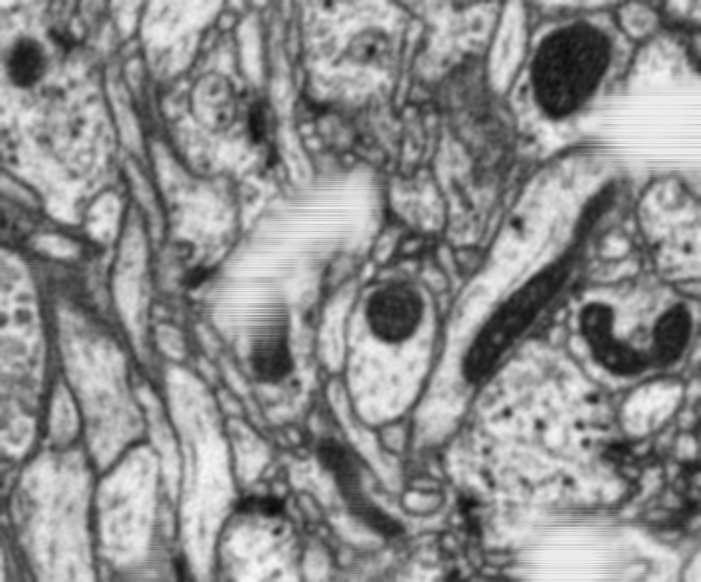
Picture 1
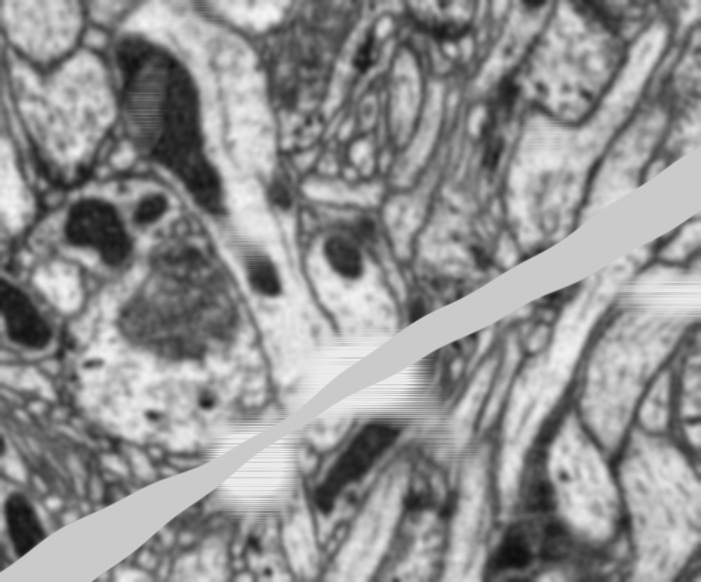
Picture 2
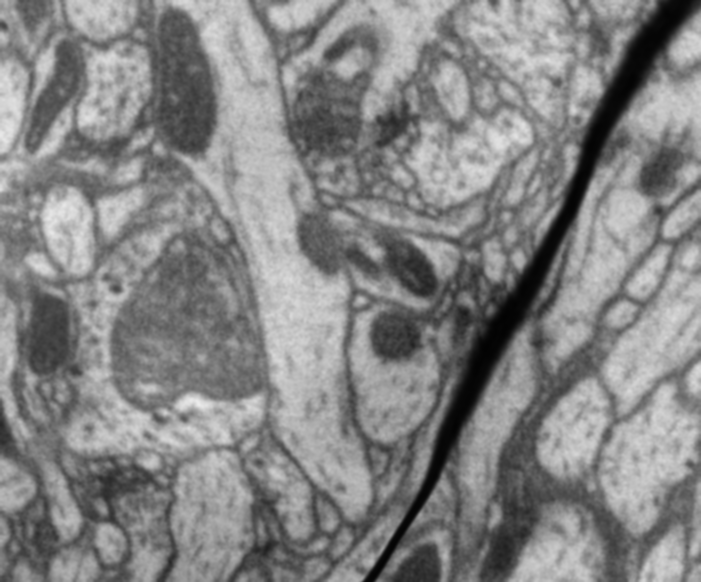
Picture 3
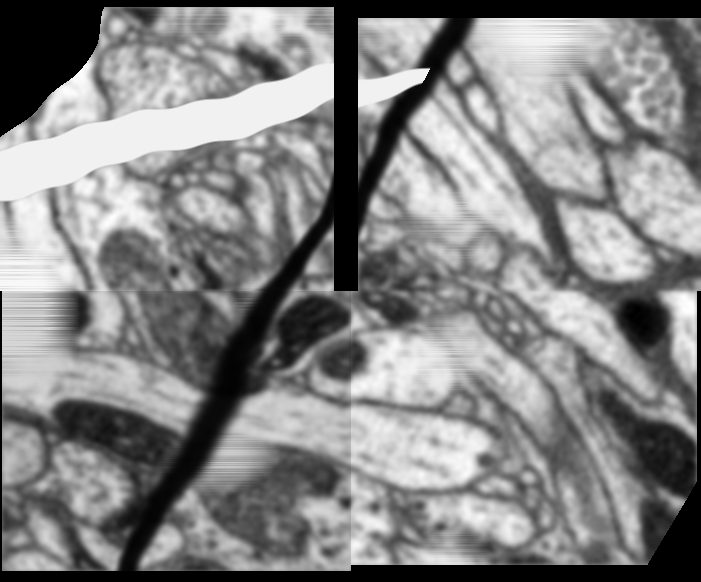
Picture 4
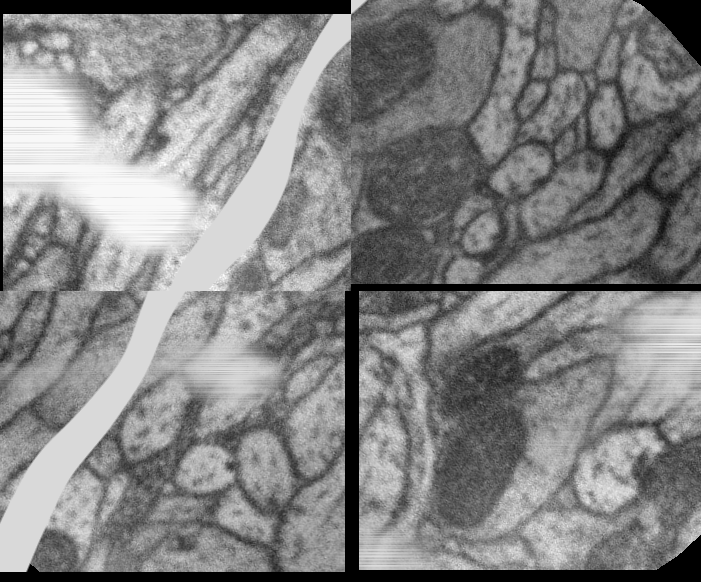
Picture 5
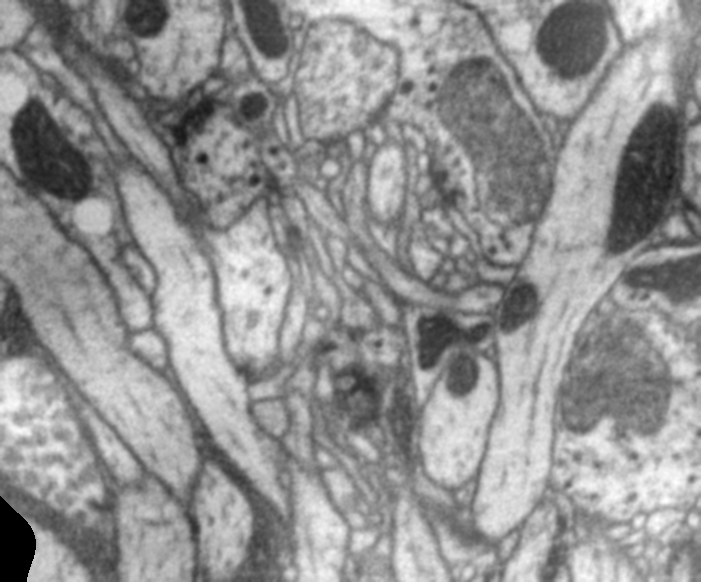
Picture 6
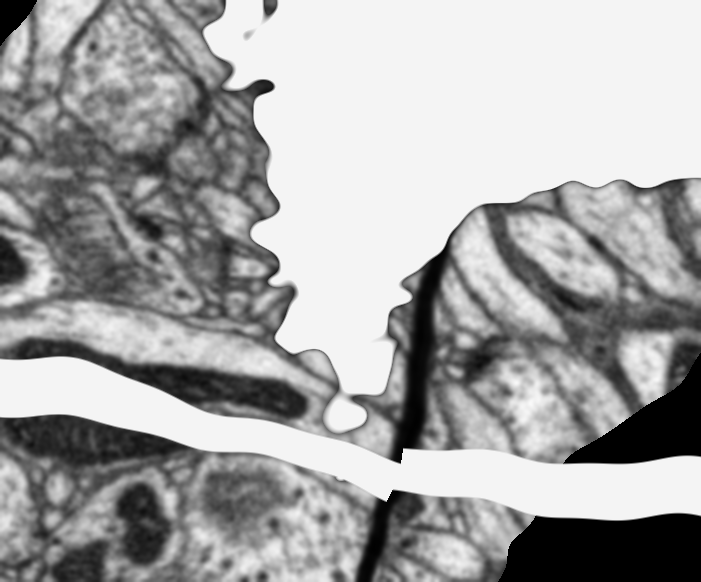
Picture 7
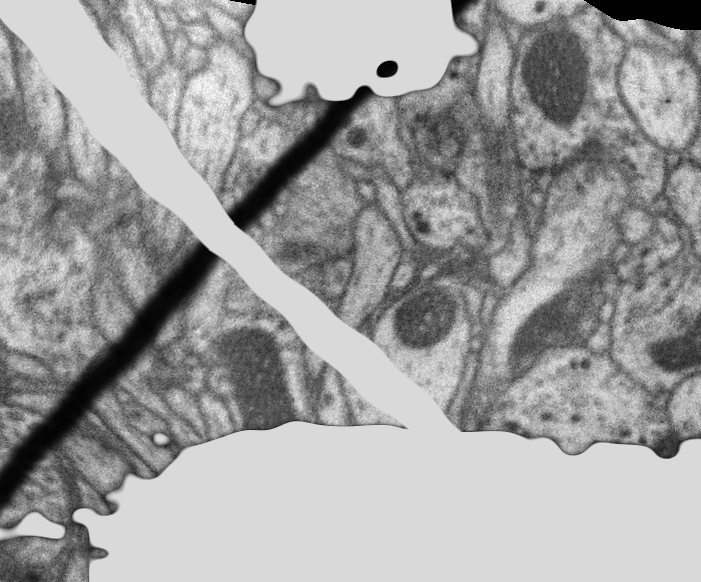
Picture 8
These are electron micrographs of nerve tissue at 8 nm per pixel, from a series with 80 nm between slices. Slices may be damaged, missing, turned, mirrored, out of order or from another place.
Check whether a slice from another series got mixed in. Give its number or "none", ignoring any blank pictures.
5

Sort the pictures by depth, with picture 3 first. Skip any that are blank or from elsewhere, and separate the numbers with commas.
3, 4, 6, 2, 7, 1, 8

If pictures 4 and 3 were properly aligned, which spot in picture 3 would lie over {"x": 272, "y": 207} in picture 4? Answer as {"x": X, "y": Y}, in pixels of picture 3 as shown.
{"x": 488, "y": 165}

